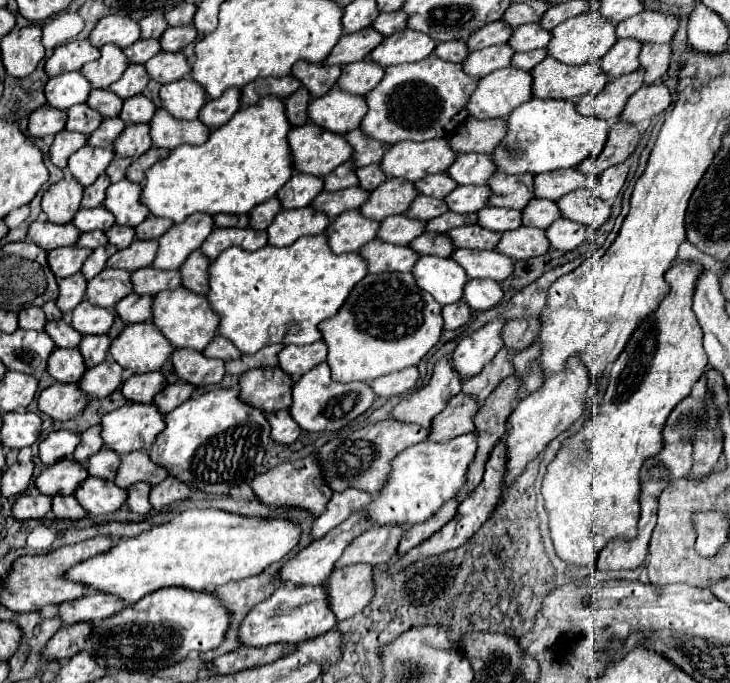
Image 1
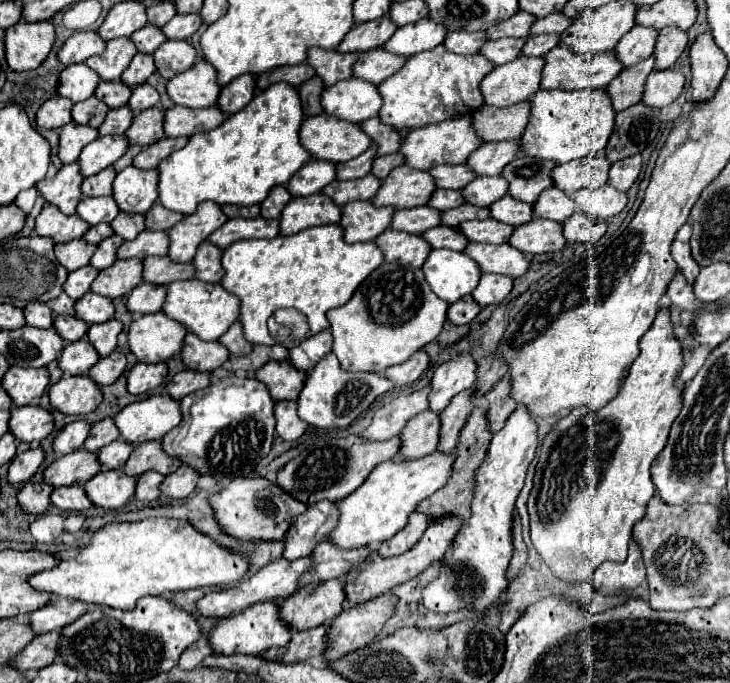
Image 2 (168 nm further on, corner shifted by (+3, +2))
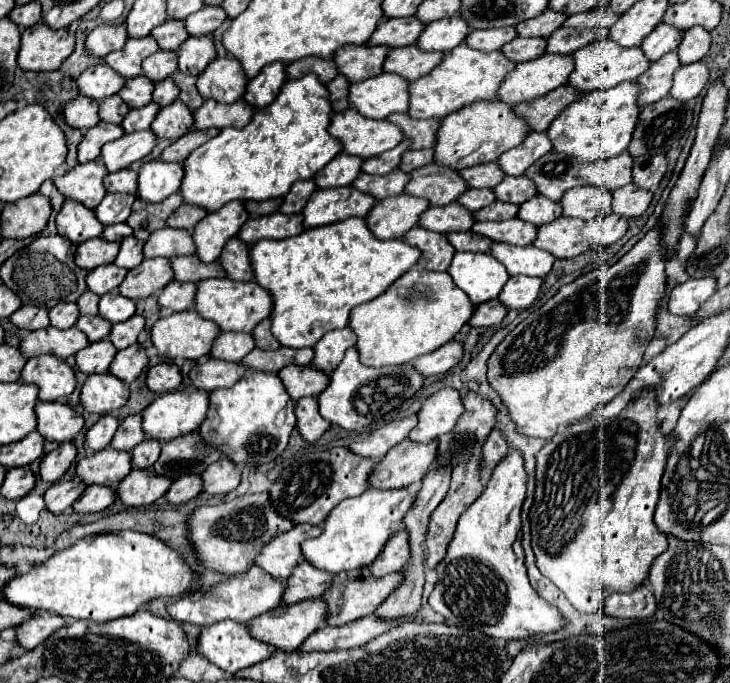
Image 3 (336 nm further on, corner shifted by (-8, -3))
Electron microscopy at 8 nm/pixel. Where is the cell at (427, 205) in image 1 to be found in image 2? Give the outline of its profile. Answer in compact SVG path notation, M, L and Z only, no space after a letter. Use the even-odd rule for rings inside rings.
M436 189L432 199L428 201L430 207L438 209L438 211L448 211L448 209L454 209L458 205L464 203L464 197L462 197L462 191L448 191L448 189Z

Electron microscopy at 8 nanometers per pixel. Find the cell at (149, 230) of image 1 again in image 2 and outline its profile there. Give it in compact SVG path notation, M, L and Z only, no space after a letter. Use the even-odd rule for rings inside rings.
M156 203L148 213L146 213L146 229L152 231L168 231L170 227L174 227L184 215L176 213L176 211L168 211L166 207L162 207L160 203Z

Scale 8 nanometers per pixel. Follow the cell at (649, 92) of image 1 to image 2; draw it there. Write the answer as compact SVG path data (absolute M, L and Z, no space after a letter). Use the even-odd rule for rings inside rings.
M674 69L652 71L646 81L642 103L648 103L648 107L666 107L680 97L684 83L686 77L680 71Z

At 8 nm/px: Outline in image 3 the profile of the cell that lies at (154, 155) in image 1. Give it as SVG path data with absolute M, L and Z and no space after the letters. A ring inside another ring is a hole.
M193 130L189 134L185 134L183 138L175 140L171 146L167 146L161 154L163 162L183 162L195 148L199 148L201 144L205 144L207 140L211 140L213 136L217 136L219 130Z

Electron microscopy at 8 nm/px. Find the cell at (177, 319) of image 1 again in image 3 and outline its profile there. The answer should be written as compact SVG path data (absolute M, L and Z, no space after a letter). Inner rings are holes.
M209 278L197 282L197 292L193 300L195 312L219 326L221 332L251 332L255 324L271 314L271 296L263 292L255 282L233 282L229 278Z

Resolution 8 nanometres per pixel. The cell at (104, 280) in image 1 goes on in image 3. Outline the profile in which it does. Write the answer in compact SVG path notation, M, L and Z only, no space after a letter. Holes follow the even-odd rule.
M149 258L149 260L143 260L137 268L129 270L117 290L125 298L139 300L161 290L165 284L171 282L171 278L173 278L171 260Z

